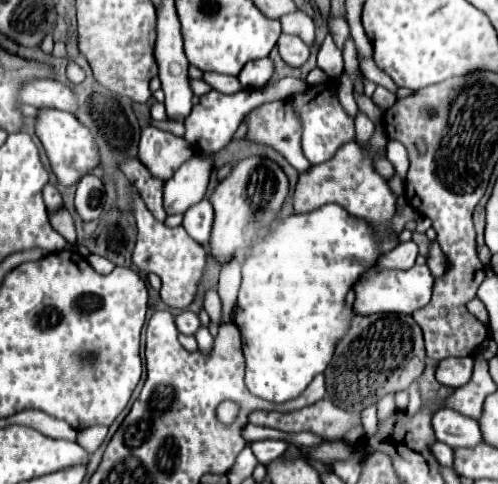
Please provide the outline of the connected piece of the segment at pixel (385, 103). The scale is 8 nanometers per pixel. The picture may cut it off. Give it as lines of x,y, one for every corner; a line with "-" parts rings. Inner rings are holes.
377,87
375,93
373,93
373,103
379,105
379,107
383,107
383,109
389,109
395,103
395,99
397,97
391,91
387,91
385,87

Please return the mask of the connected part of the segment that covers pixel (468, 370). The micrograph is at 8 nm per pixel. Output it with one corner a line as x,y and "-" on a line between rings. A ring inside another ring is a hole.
449,357
449,359
439,361
435,377
441,385
457,389
469,381
471,373
473,373
473,359
471,357
463,357
463,359

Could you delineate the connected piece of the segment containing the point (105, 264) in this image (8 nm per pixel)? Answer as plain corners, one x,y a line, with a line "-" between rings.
89,255
87,261
89,261
89,265
91,265
97,273
103,273
103,275
111,273
113,267
115,267
109,259
105,259
105,257
101,257
101,255

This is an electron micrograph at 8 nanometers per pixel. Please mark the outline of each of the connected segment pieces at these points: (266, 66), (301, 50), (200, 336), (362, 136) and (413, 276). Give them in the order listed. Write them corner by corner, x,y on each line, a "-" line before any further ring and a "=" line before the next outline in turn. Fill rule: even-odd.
261,59
261,61
249,61
249,65
245,65
245,69
241,69
239,73
239,83
247,89
259,89
263,85
269,83
273,75
273,63
271,59
=
281,33
277,41
277,49
283,61
291,67
301,67
309,57
309,45
305,45
299,37
293,37
287,33
=
201,327
201,329
195,333
195,339
197,339
199,349
201,349
203,353
209,353
209,351
211,351
211,347
213,347
213,337
211,337
211,333
209,333
207,327
=
359,111
359,113
357,113
357,119
354,120
354,125
355,133
357,133
355,141
357,141
359,145
367,145
369,139
373,137
373,133
375,133
373,121
371,121
367,115
363,115
363,113
=
413,265
407,271
393,271
393,269
375,269
369,267
365,273
355,281
355,303
353,311
357,315
373,315
373,313
413,313
415,309
425,307
431,301
433,289
433,275
427,265

